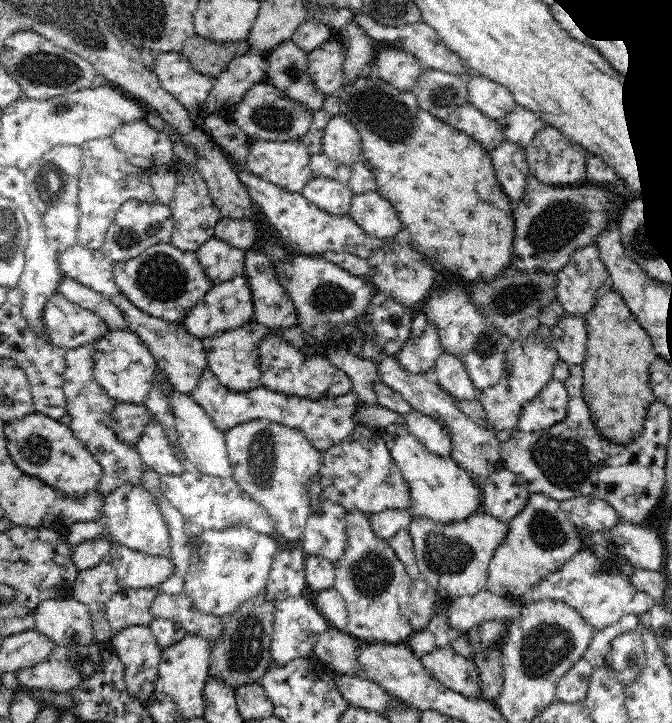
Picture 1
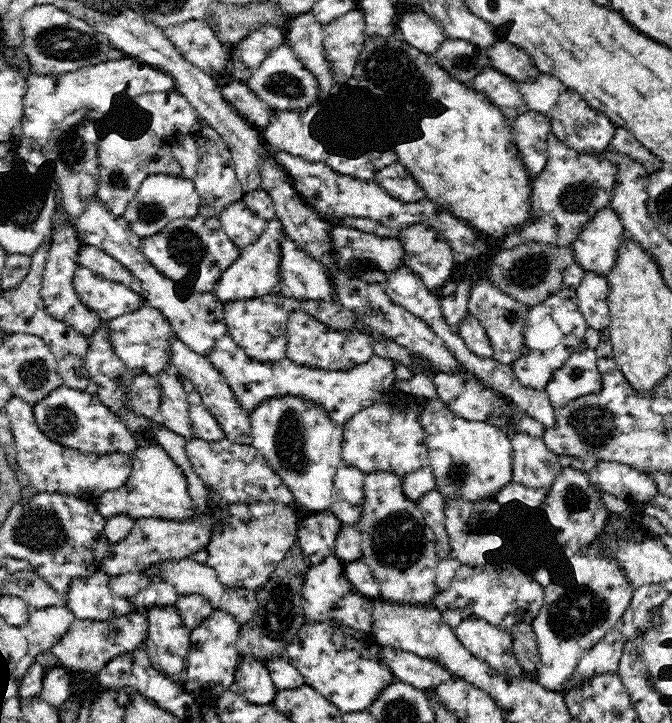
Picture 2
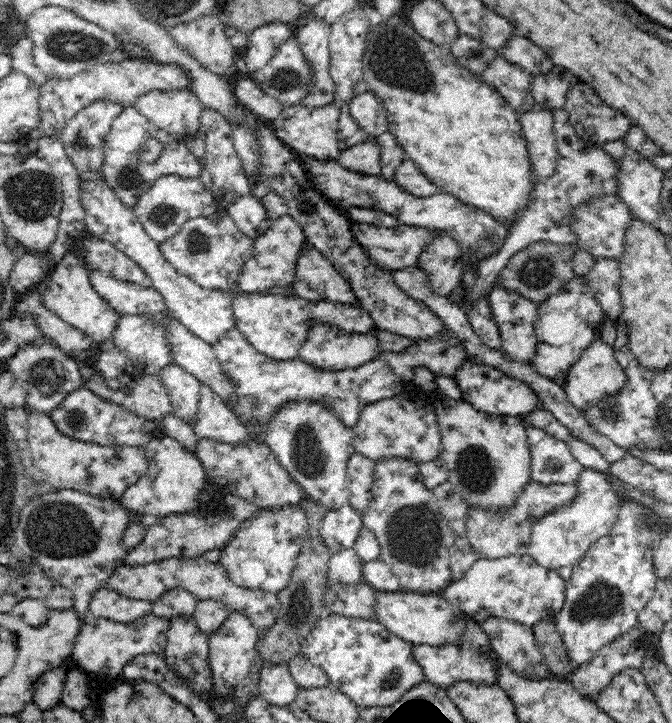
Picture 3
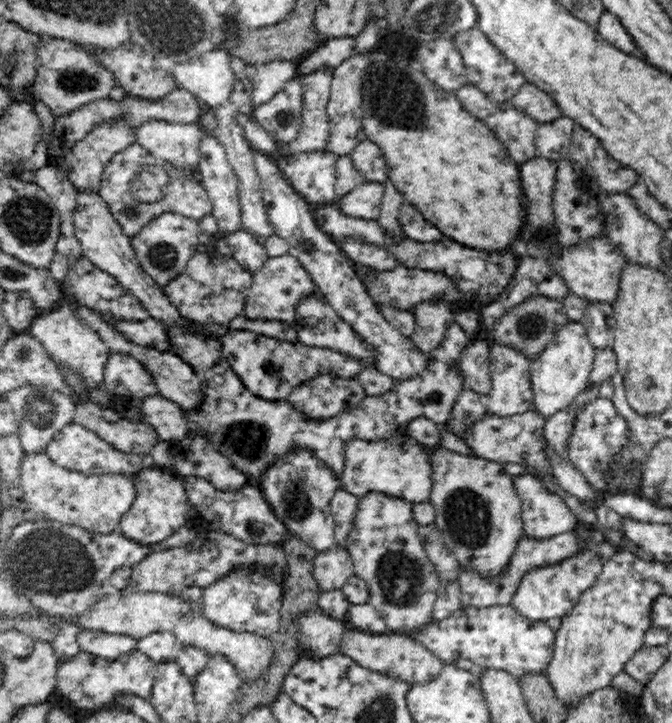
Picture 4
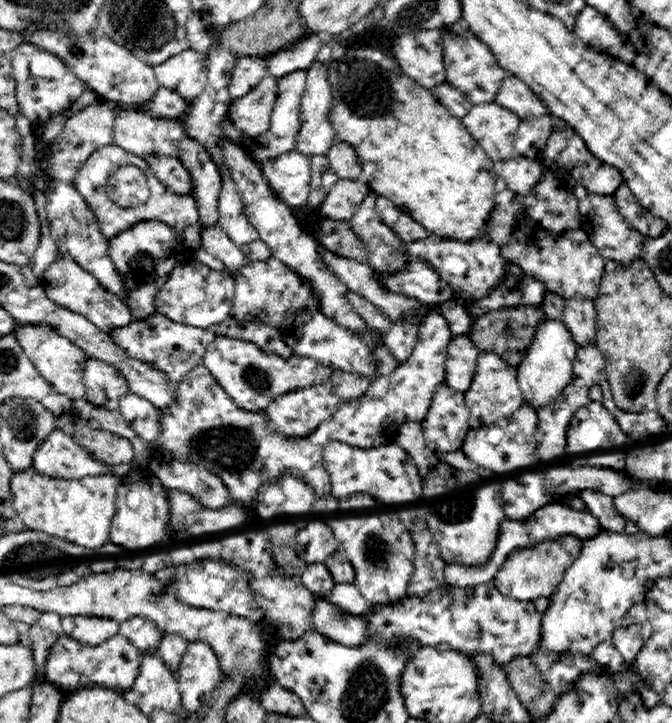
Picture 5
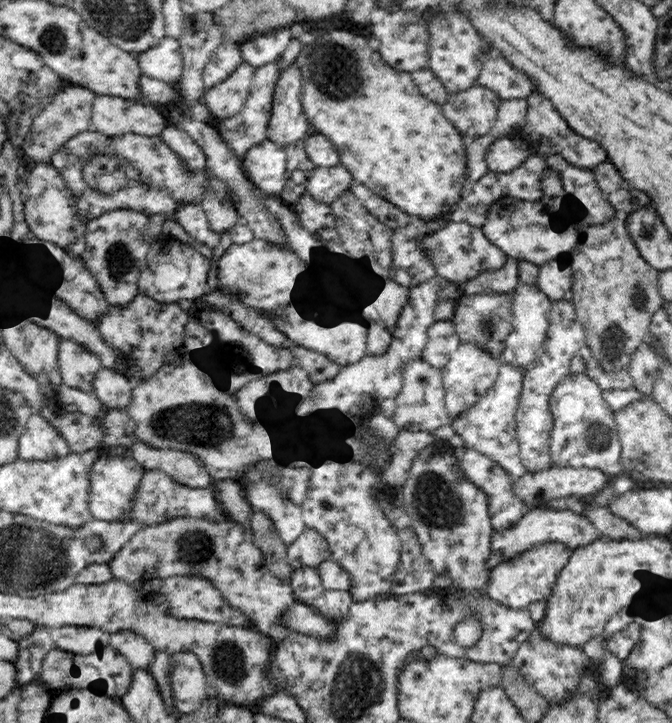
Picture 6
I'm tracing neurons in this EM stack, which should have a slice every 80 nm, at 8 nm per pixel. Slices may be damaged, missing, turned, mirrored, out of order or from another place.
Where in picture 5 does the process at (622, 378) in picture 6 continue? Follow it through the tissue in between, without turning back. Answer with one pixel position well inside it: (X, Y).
(650, 424)

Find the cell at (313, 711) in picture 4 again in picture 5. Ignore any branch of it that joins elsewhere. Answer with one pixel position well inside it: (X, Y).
(357, 691)

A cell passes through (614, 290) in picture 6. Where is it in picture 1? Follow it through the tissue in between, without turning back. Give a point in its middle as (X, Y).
(619, 354)

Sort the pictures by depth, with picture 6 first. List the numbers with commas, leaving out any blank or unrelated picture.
6, 5, 4, 3, 2, 1

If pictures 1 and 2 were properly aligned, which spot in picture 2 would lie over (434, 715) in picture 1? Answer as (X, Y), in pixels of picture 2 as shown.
(459, 682)

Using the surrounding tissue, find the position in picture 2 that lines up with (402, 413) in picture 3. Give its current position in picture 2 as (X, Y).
(390, 418)

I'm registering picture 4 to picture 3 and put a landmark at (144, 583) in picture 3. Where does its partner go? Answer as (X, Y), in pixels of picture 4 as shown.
(125, 616)

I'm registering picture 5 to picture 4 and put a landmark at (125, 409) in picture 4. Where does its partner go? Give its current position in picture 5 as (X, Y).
(105, 416)

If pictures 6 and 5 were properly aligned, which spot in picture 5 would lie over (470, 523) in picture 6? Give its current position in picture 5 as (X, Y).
(486, 518)

